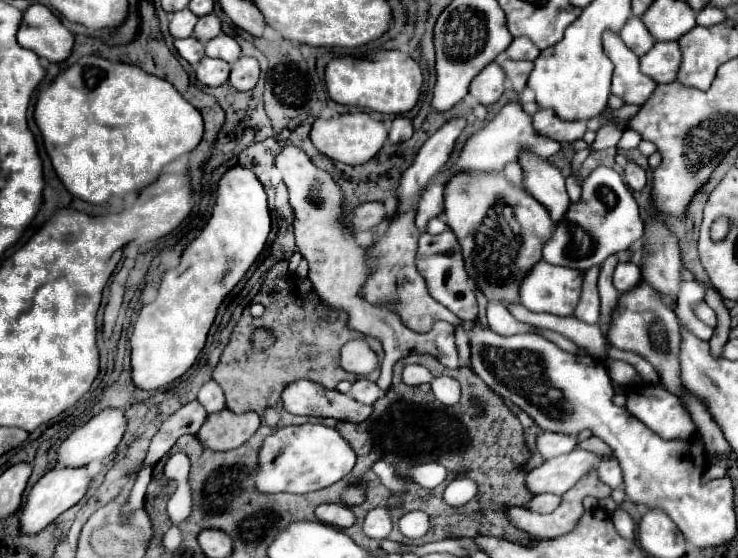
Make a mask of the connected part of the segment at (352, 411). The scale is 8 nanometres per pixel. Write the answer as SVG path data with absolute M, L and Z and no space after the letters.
M298 380L284 388L282 406L290 414L330 416L336 420L362 422L372 414L372 406L364 406L338 390L328 390L310 380Z

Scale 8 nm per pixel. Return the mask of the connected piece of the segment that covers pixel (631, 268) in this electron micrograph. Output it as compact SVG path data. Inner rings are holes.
M620 262L614 270L614 286L618 288L620 294L630 292L634 286L642 282L640 268L634 262Z

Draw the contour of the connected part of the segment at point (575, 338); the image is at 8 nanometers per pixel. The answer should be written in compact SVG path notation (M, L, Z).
M510 304L506 306L512 316L520 322L526 322L526 324L532 324L532 326L540 326L540 328L550 328L554 332L560 332L562 336L570 338L576 346L580 348L588 348L588 352L602 360L604 358L604 350L606 350L606 340L602 338L602 332L598 328L598 324L590 326L590 324L584 324L572 316L568 318L560 318L560 316L552 316L552 314L536 314L536 312L530 312L526 310L522 304Z

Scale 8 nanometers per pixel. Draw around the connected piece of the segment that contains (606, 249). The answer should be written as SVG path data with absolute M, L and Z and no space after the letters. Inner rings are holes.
M600 166L584 180L580 202L572 204L570 210L566 212L564 220L552 230L552 238L544 244L542 254L544 254L544 260L550 262L550 264L568 266L568 268L576 268L576 270L584 272L584 270L588 270L588 268L592 268L596 264L602 264L608 256L624 252L630 246L638 244L642 234L644 234L644 224L642 224L642 218L640 218L640 208L638 208L636 200L632 198L628 186L624 184L622 176L612 168Z

